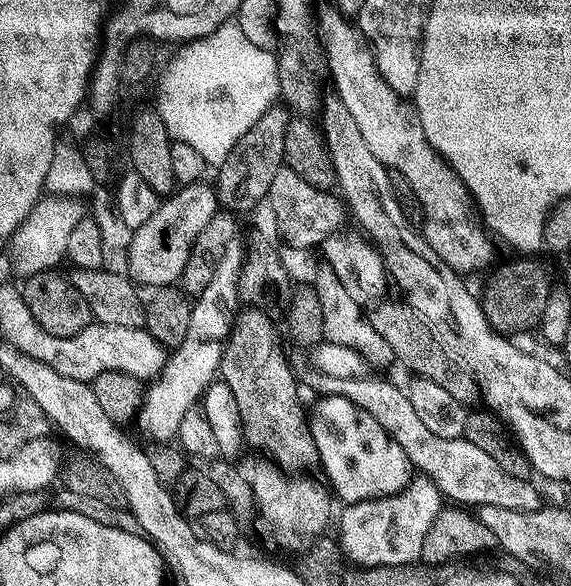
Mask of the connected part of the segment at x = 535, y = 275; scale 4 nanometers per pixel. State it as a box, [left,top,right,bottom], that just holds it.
[481,257,553,337]

